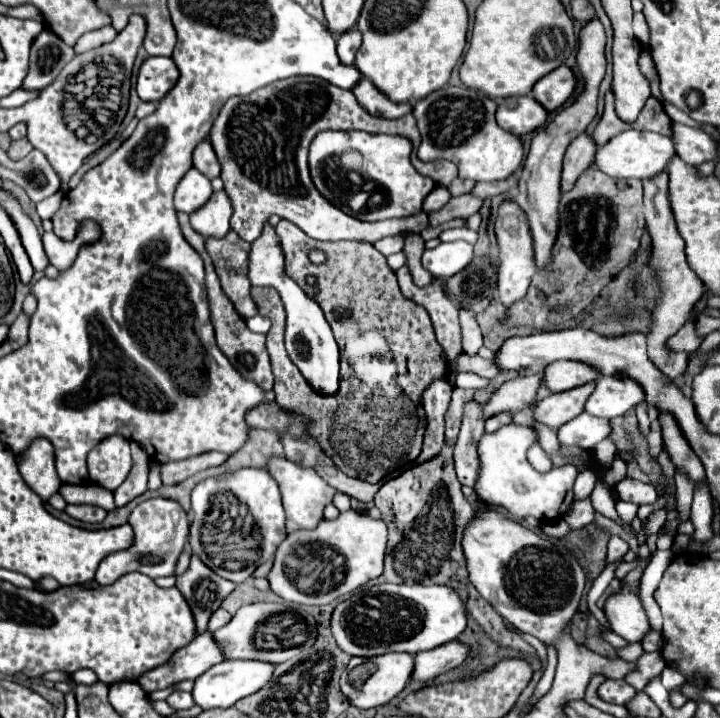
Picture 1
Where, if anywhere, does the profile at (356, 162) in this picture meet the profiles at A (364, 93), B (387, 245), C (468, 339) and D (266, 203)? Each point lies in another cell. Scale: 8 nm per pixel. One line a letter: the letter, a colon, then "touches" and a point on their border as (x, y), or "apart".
A: apart
B: apart
C: apart
D: touches (335, 205)

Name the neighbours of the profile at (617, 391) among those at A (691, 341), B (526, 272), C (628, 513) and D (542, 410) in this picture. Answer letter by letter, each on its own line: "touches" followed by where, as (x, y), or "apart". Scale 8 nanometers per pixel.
A: apart
B: apart
C: apart
D: touches (589, 396)

